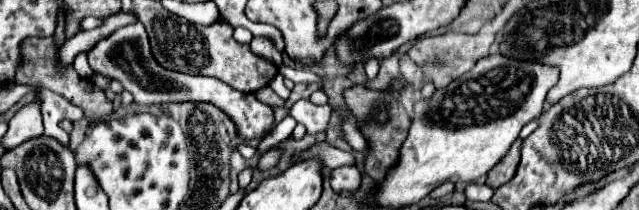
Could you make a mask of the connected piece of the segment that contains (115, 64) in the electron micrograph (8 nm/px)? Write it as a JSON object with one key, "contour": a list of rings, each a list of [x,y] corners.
{"contour":[[[140,22],[122,26],[114,34],[110,34],[106,40],[98,42],[96,48],[90,50],[88,62],[94,72],[102,72],[112,80],[120,80],[124,84],[124,88],[128,92],[132,92],[132,96],[138,104],[170,104],[170,102],[184,102],[184,100],[212,102],[218,108],[222,108],[236,122],[242,140],[260,138],[264,134],[264,130],[272,128],[272,122],[274,122],[272,108],[262,104],[260,100],[256,100],[254,94],[244,94],[240,90],[234,90],[216,78],[188,76],[188,74],[170,72],[170,70],[162,68],[150,52],[148,34]]]}

